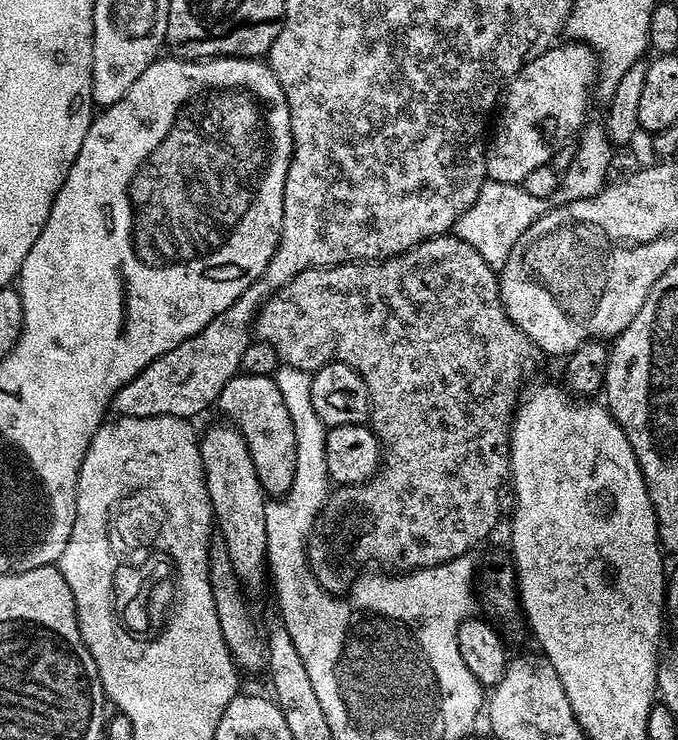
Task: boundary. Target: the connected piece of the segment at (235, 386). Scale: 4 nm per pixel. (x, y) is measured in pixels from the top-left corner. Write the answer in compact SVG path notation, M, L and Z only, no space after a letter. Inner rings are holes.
M237 374L230 382L220 388L218 408L225 412L233 428L237 428L244 439L244 446L250 450L252 471L258 474L260 487L269 497L285 496L294 482L296 469L296 443L294 442L294 422L290 422L290 410L286 410L286 402L282 398L282 390L278 390L275 379L271 376L246 376Z

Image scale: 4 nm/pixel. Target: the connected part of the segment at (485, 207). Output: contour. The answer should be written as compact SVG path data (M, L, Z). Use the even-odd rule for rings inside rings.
M589 123L581 129L576 143L576 152L561 173L559 186L554 194L547 198L534 198L534 194L526 194L523 186L503 184L497 180L485 179L482 190L478 190L478 198L474 198L474 206L466 210L456 219L454 234L462 238L462 242L470 242L491 268L504 267L510 250L514 250L514 242L522 238L522 234L538 218L542 218L552 208L566 205L582 198L593 197L603 189L608 180L608 170L612 160L613 145L605 127L601 124Z

